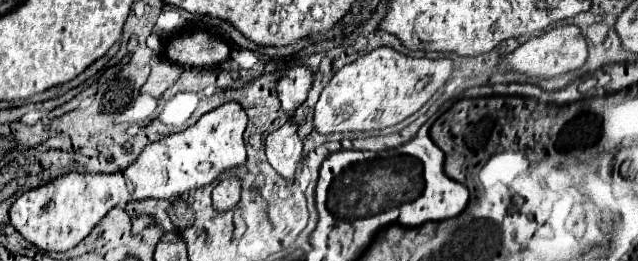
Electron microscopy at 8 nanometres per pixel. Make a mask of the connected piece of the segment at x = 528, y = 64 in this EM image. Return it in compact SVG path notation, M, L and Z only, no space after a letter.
M563 25L563 27L553 27L553 29L545 31L541 37L529 39L517 51L505 55L501 59L501 63L497 65L497 69L499 71L511 69L511 71L525 73L529 77L551 79L551 77L559 77L563 73L579 69L585 63L585 59L587 59L587 41L581 35L581 29L575 27L575 25Z

